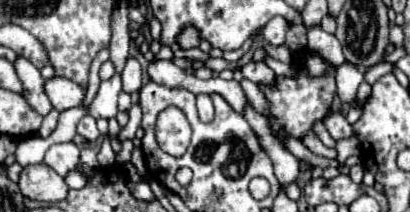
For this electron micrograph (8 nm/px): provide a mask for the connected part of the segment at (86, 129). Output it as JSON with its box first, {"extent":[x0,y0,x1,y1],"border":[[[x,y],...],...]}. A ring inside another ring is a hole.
{"extent":[78,115,100,141],"border":[[[86,115],[86,117],[82,117],[80,119],[80,123],[78,123],[78,133],[80,135],[84,135],[88,141],[98,141],[98,137],[100,137],[100,131],[98,131],[98,127],[96,127],[96,119],[92,117],[92,115]]]}

